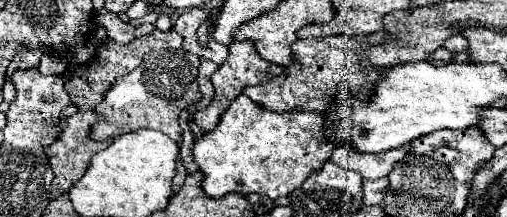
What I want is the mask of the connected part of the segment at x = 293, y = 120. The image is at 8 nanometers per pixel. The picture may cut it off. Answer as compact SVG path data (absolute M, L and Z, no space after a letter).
M238 95L222 113L216 129L192 145L194 163L204 175L202 191L214 199L226 193L262 193L270 199L288 195L304 183L310 171L320 169L336 147L324 139L322 117L322 113L262 111L246 95Z

